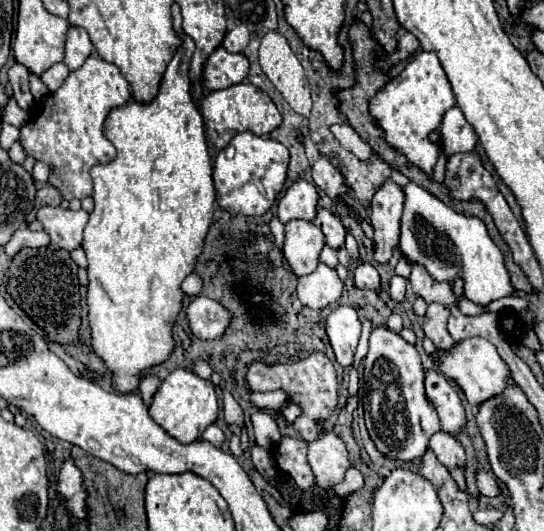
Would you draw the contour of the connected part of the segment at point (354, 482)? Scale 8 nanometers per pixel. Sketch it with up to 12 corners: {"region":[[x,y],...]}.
{"region":[[350,468],[340,484],[336,484],[330,494],[340,498],[364,486],[362,474]]}

